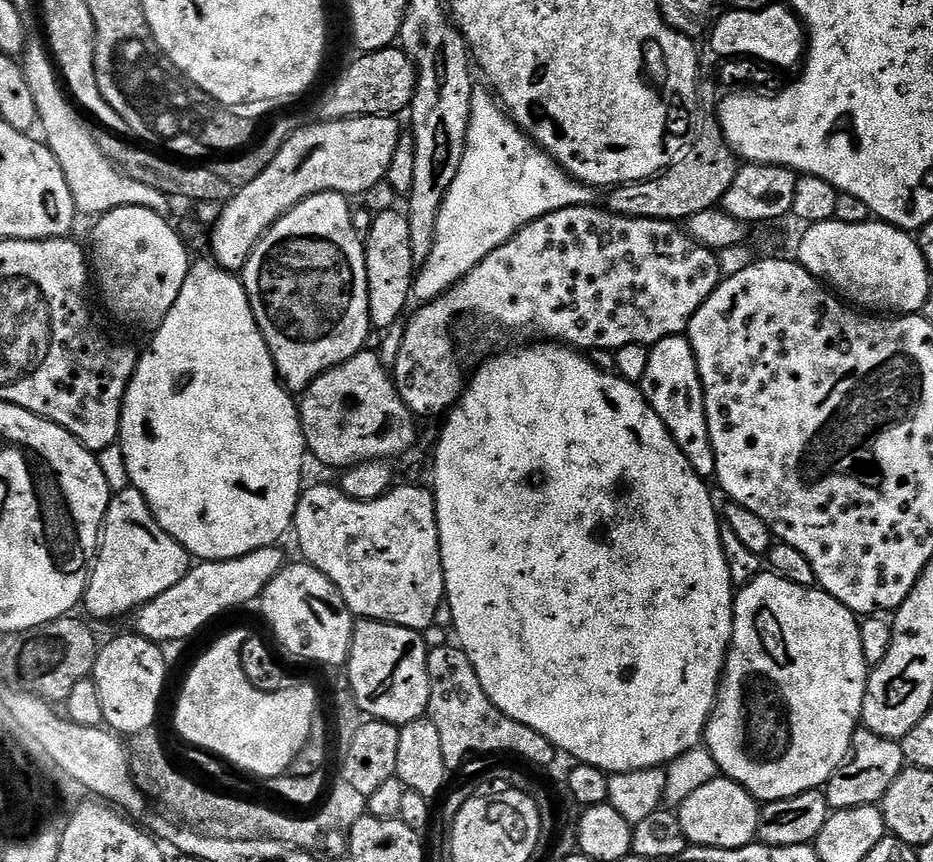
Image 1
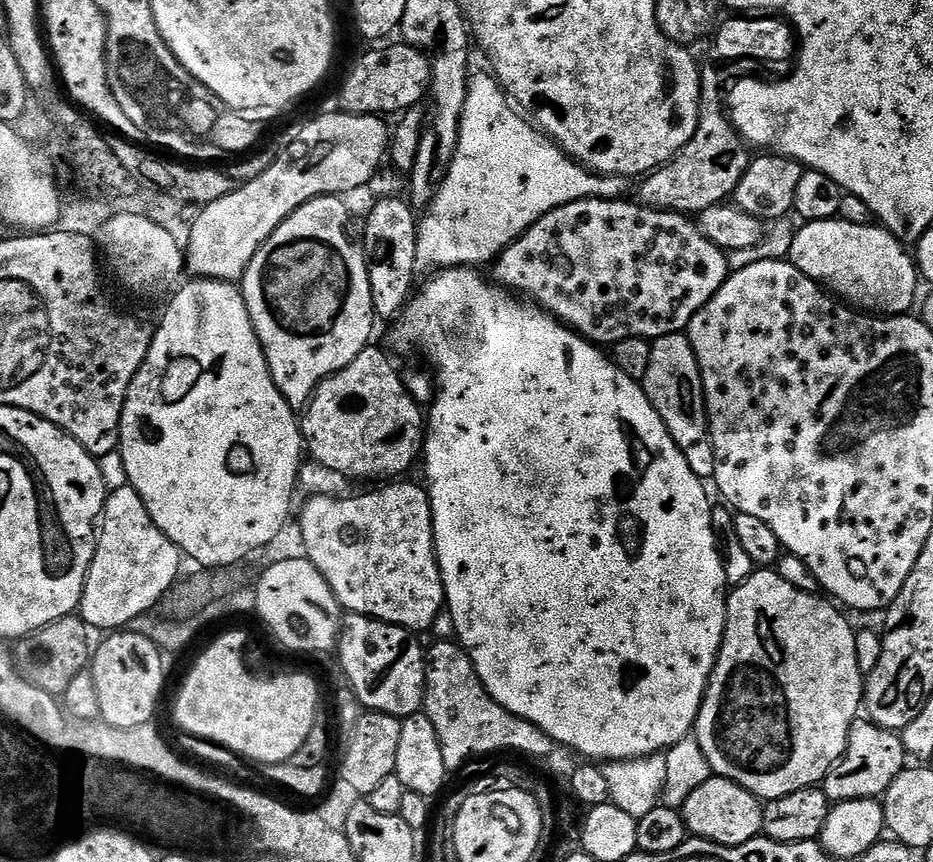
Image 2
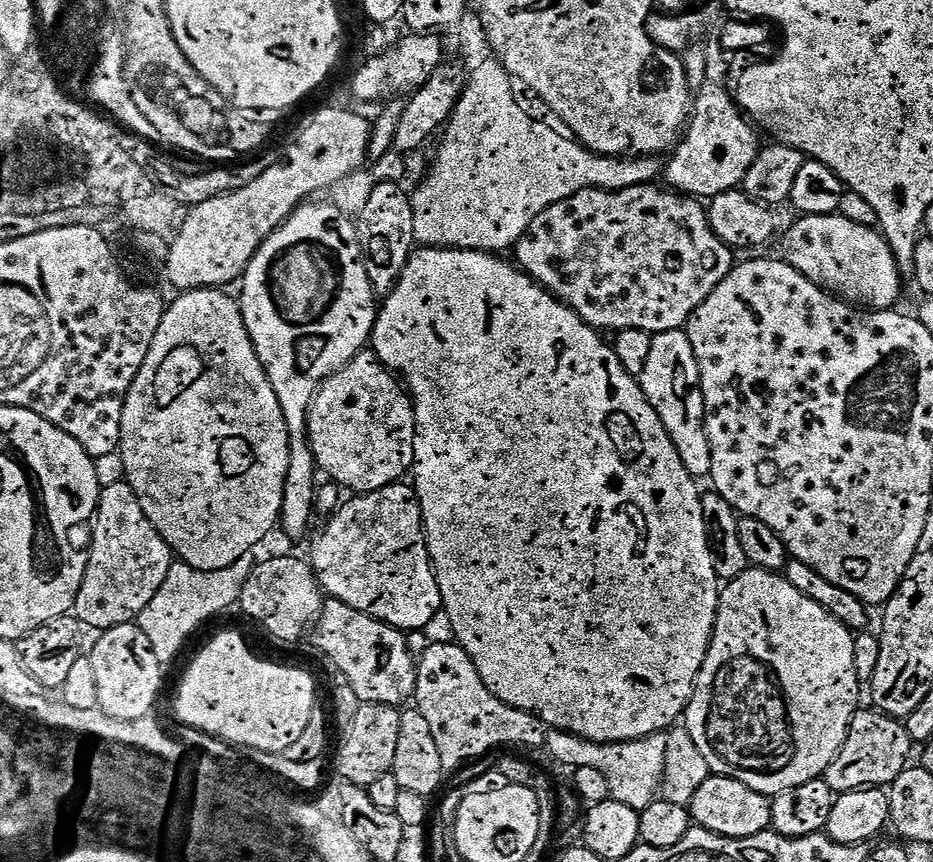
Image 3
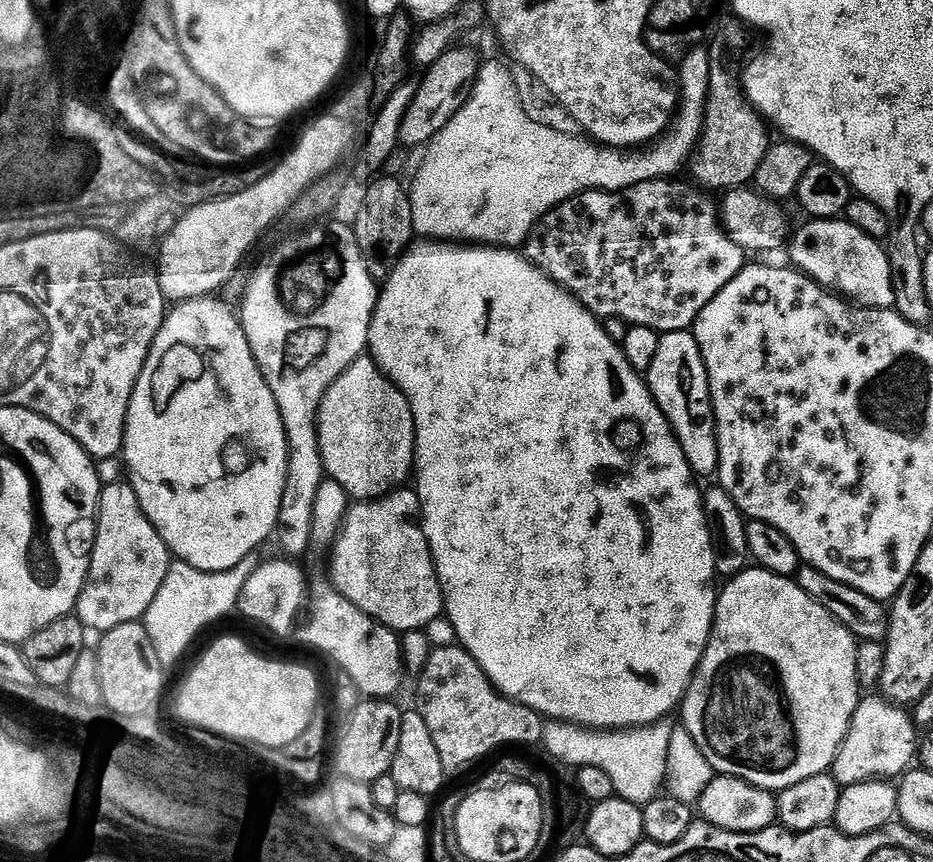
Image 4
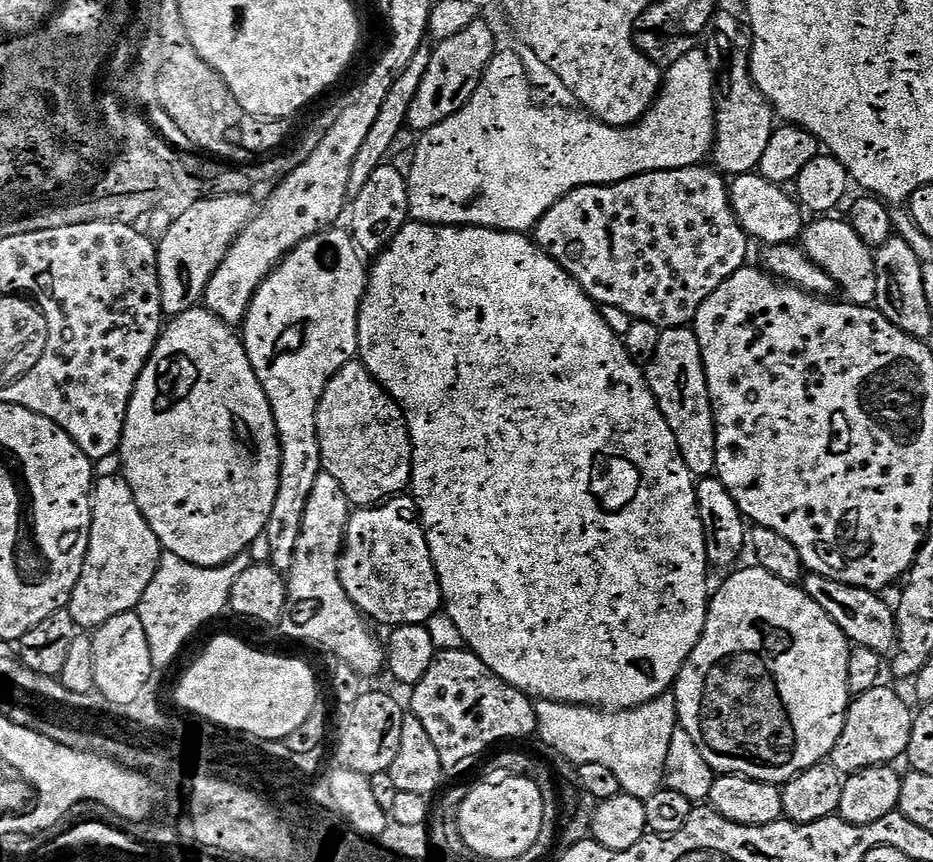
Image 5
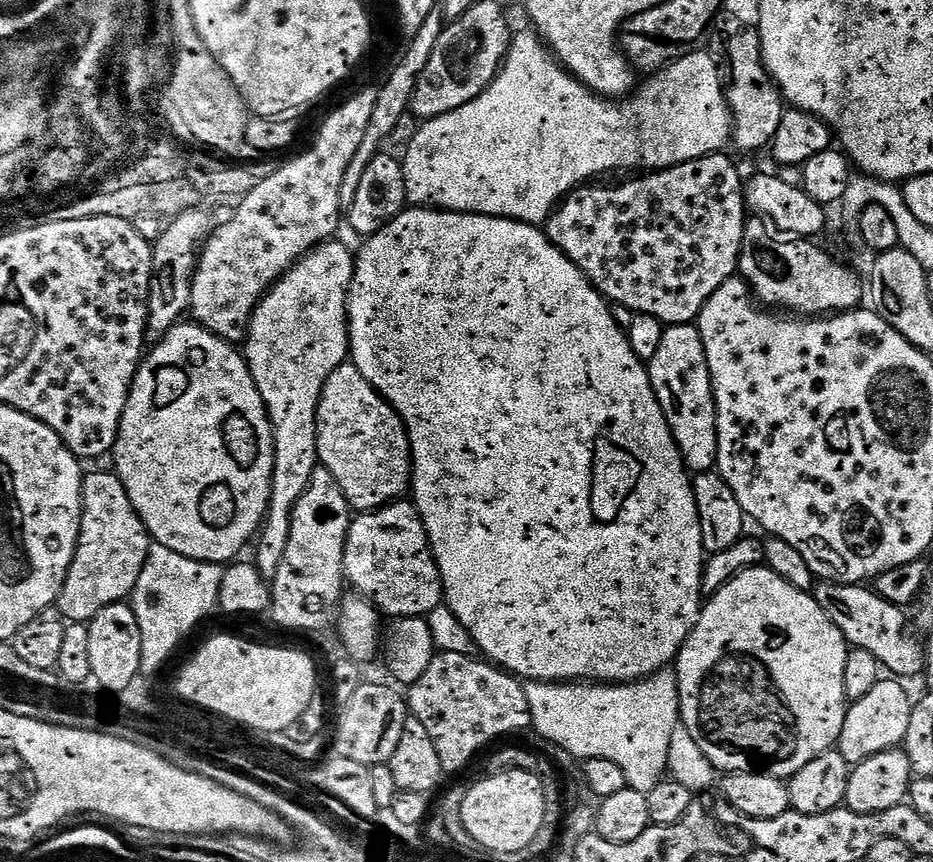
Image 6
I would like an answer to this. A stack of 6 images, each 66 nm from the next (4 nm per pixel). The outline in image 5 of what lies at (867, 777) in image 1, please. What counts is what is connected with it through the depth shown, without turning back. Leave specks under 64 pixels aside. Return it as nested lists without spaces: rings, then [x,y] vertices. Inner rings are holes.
[[[884,687],[866,690],[866,694],[855,697],[848,705],[842,734],[838,734],[838,742],[834,742],[830,757],[832,765],[842,774],[892,766],[899,756],[901,759],[907,753],[912,737],[913,709],[908,709],[907,702],[894,689]]]

